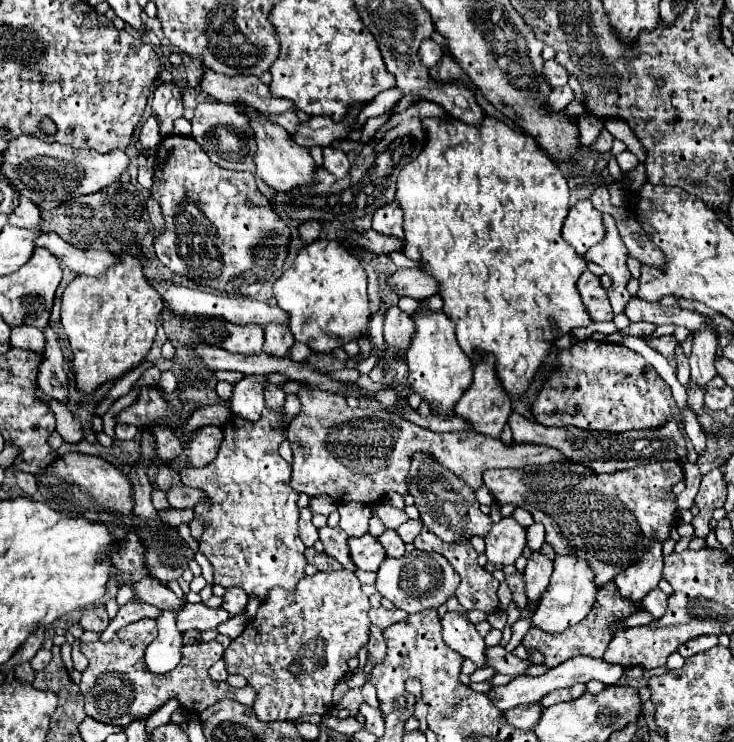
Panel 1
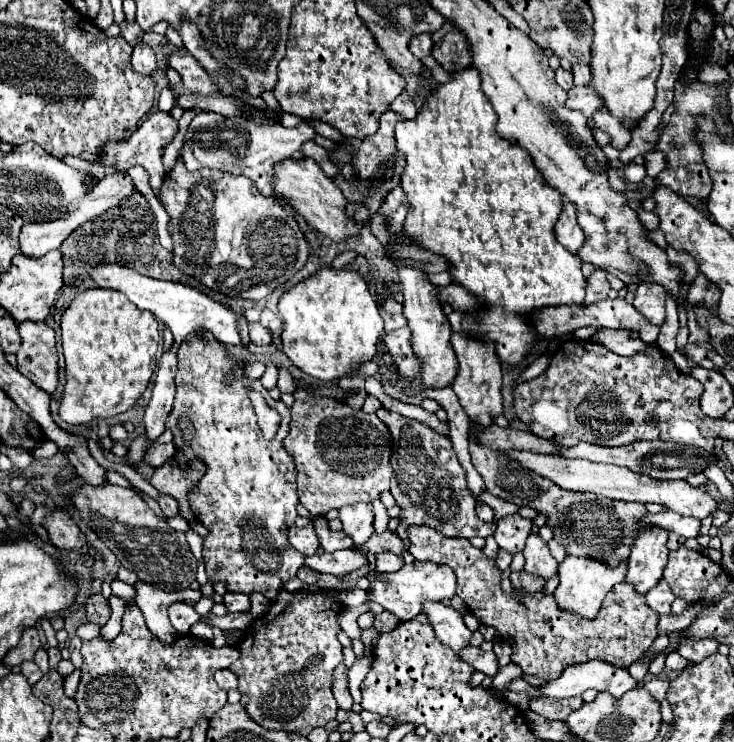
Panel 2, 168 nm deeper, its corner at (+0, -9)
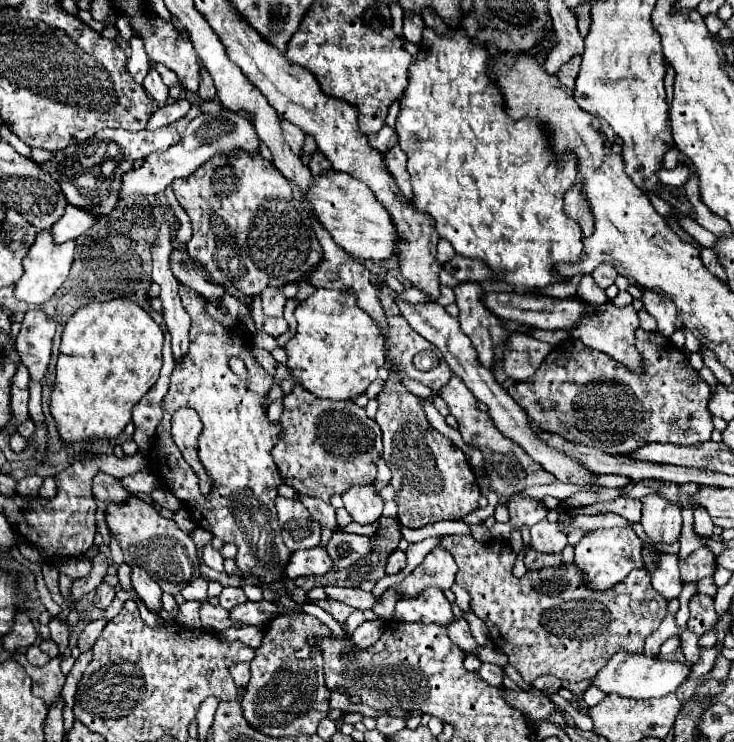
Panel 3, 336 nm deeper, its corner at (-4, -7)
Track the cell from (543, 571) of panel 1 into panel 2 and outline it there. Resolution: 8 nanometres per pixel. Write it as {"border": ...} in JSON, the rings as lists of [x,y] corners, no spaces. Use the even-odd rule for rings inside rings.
{"border":[[[530,534],[528,536],[526,548],[524,548],[524,556],[526,556],[524,572],[534,574],[534,576],[540,576],[544,580],[548,580],[548,578],[552,578],[556,574],[558,562],[550,556],[548,544],[542,542],[536,534]]]}

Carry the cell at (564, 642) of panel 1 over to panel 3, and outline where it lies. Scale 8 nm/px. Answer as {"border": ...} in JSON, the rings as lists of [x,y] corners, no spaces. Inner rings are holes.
{"border":[[[444,536],[442,546],[454,556],[458,564],[456,582],[470,594],[472,612],[486,622],[492,642],[508,656],[510,664],[518,670],[524,682],[534,682],[542,674],[554,674],[556,678],[568,682],[588,680],[596,676],[596,672],[600,672],[600,668],[604,668],[616,652],[642,652],[644,636],[654,632],[656,624],[660,624],[660,620],[664,620],[668,614],[668,600],[652,588],[646,568],[632,570],[626,580],[604,592],[592,592],[592,588],[584,584],[584,576],[574,562],[560,564],[558,568],[526,572],[526,576],[514,578],[512,566],[516,554],[508,542],[502,542],[502,554],[496,552],[490,544],[478,542],[472,536]],[[546,580],[548,592],[540,592],[540,582]]]}

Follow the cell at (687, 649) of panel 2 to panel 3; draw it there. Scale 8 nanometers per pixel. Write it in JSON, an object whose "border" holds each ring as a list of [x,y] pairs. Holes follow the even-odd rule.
{"border":[[[694,594],[690,598],[690,620],[688,620],[688,630],[696,634],[704,634],[716,624],[718,616],[714,612],[714,600],[708,594]]]}

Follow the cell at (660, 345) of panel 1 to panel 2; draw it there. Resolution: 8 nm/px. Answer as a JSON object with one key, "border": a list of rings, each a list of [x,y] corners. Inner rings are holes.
{"border":[[[600,330],[592,336],[596,342],[600,342],[602,346],[608,346],[612,352],[622,354],[622,356],[632,356],[638,352],[644,352],[648,348],[654,348],[656,344],[646,344],[640,338],[630,340],[630,330]]]}

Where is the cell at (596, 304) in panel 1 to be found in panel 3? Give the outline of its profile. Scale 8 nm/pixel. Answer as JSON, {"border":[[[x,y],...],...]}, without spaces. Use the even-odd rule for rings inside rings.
{"border":[[[608,262],[600,264],[600,266],[598,266],[598,268],[592,272],[592,278],[596,280],[596,284],[598,284],[600,288],[608,288],[610,284],[614,284],[616,276],[618,276],[616,268],[614,268],[612,264],[608,264]]]}

